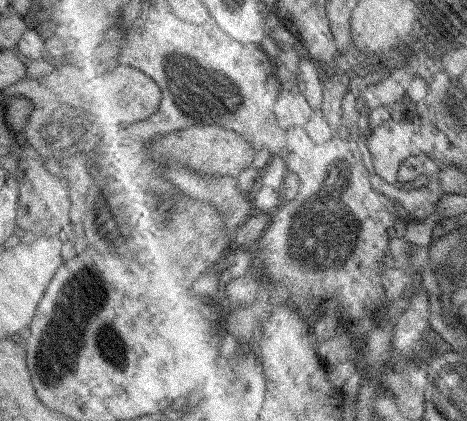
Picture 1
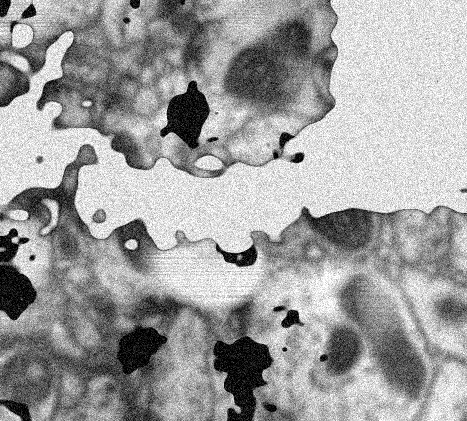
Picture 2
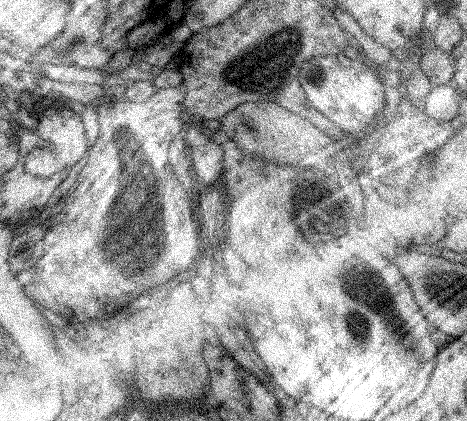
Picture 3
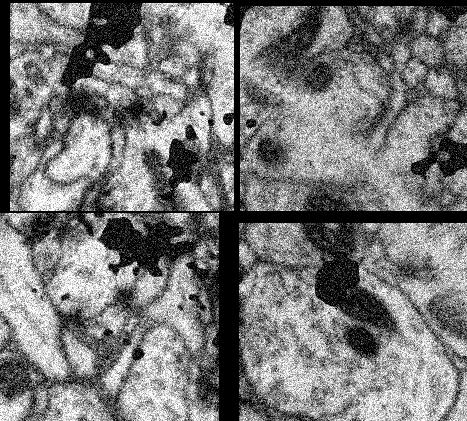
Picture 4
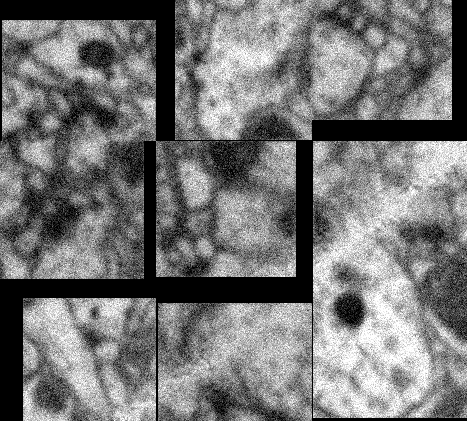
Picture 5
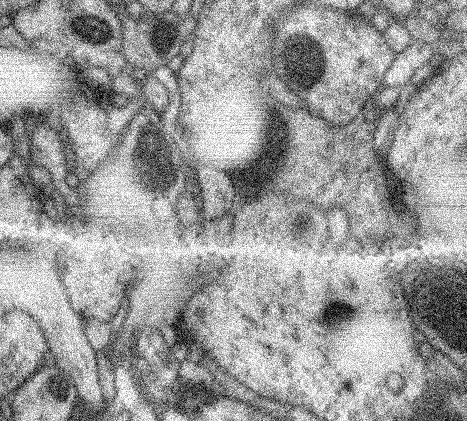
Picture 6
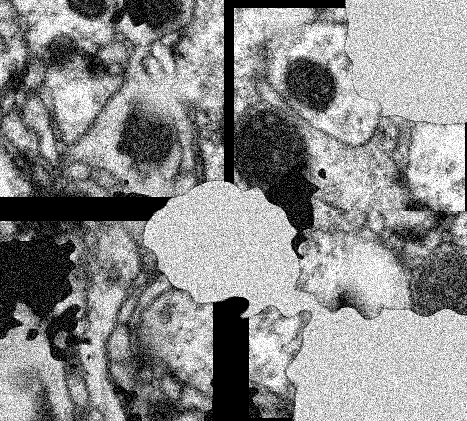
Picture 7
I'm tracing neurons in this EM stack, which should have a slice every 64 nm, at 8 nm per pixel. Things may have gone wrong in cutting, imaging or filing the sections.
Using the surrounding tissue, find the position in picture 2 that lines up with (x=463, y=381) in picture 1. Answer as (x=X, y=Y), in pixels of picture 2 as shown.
(x=18, y=367)

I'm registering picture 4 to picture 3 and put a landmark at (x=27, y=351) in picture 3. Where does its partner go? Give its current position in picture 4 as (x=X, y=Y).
(x=23, y=340)

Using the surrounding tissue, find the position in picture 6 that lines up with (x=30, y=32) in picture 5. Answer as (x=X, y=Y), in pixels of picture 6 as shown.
(x=18, y=3)

